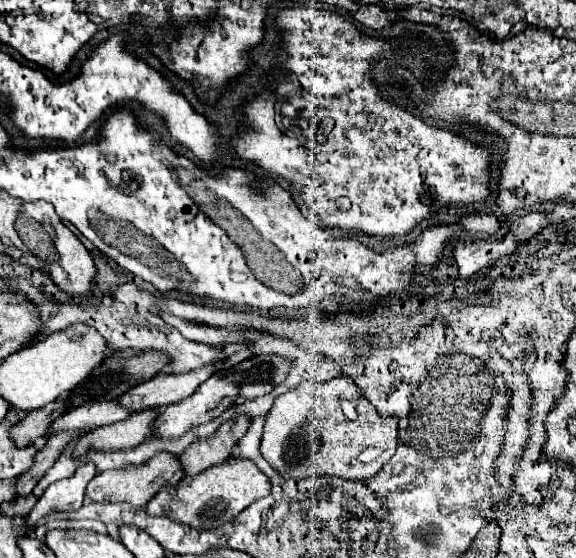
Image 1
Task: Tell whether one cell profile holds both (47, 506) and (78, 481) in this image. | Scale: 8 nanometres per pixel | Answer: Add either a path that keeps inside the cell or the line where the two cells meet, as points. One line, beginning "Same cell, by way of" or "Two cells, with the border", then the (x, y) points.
Same cell, by way of (63, 499)

